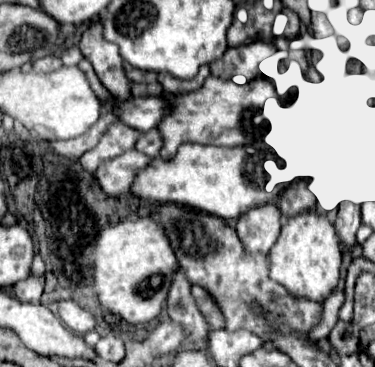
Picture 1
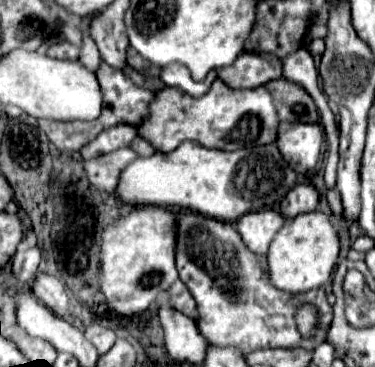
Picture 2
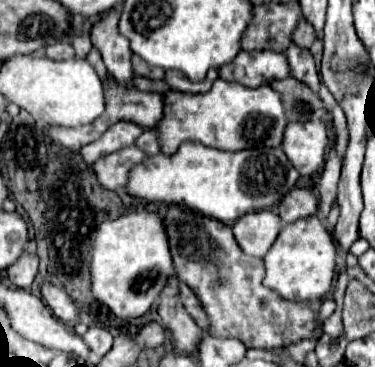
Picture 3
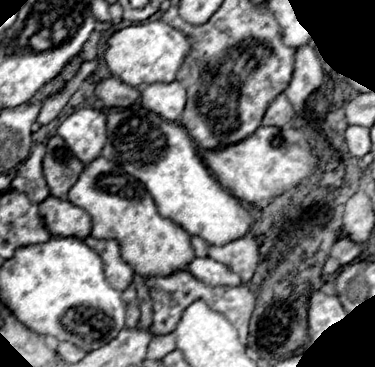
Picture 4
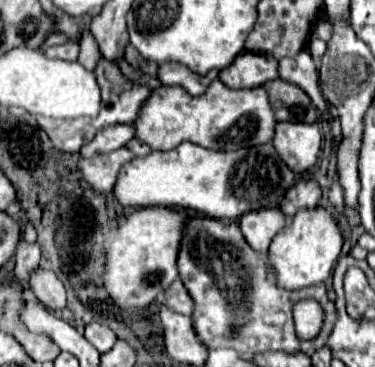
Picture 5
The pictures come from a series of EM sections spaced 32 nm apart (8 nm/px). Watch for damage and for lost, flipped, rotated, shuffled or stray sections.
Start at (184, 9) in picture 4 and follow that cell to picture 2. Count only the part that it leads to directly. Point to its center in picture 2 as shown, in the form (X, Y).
(307, 317)

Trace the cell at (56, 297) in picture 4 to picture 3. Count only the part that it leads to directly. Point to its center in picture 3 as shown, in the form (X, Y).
(197, 25)

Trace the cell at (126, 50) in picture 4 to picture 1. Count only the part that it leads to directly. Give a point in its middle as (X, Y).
(306, 260)

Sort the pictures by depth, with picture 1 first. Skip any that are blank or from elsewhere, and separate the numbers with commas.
1, 3, 2, 5, 4

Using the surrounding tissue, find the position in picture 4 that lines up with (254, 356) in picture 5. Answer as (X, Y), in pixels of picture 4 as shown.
(265, 16)

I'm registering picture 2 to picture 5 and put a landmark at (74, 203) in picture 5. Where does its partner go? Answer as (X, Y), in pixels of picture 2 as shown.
(74, 203)

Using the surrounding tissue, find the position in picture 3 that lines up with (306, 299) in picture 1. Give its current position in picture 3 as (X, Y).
(296, 309)

